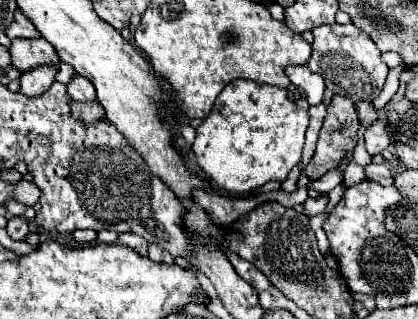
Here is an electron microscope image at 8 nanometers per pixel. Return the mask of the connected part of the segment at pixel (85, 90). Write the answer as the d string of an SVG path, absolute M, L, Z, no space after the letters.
M75 76L71 84L67 84L67 92L71 100L77 100L77 102L95 102L97 100L93 84L83 76Z

